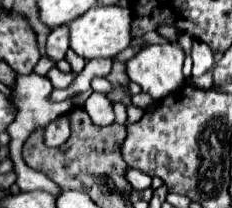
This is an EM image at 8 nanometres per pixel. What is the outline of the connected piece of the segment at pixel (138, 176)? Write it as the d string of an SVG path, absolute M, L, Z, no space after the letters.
M137 169L125 171L125 179L129 181L129 185L133 189L149 189L151 187L151 177L145 175L143 171L137 171Z

